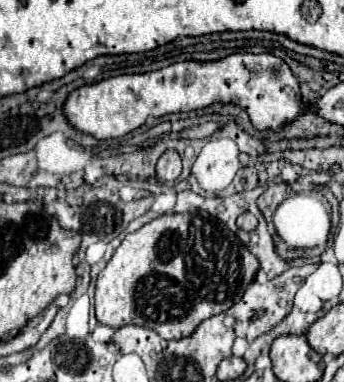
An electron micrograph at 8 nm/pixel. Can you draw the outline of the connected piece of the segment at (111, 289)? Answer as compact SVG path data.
M207 211L171 213L153 219L141 229L129 233L115 249L107 267L97 277L95 315L97 321L119 329L123 325L139 325L157 331L163 339L191 337L201 321L227 311L235 305L259 271L257 257L227 229L219 219Z

